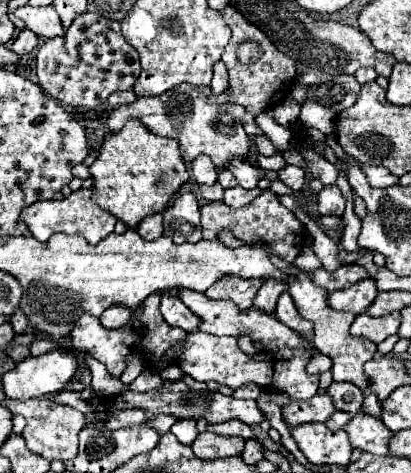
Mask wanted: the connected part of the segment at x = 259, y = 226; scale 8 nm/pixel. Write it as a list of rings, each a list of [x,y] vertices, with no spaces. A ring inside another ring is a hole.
[[[267,190],[263,194],[259,194],[253,202],[249,202],[243,208],[229,208],[223,202],[207,202],[205,206],[201,206],[201,226],[203,230],[209,230],[213,234],[221,232],[221,230],[231,230],[235,238],[243,240],[243,242],[263,242],[267,246],[271,246],[271,250],[281,256],[285,262],[293,262],[295,256],[301,252],[301,248],[307,242],[307,232],[305,228],[301,228],[301,222],[297,220],[297,216],[287,210],[277,194],[269,194]]]

